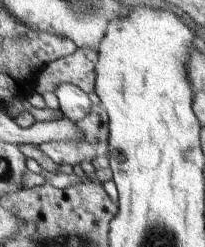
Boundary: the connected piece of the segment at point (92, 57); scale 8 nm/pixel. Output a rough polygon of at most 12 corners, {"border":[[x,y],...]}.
{"border":[[87,46],[43,66],[36,91],[71,83],[95,90],[98,50]]}

